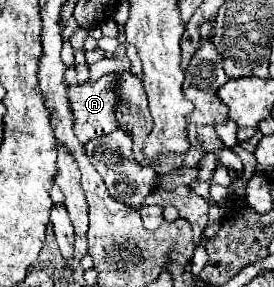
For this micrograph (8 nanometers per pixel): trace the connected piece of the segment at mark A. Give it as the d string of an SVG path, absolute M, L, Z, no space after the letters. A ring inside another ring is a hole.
M109 73L93 83L79 83L69 87L69 101L75 115L75 135L79 141L113 133L119 123L115 119L115 105L119 91L115 89L117 75Z

